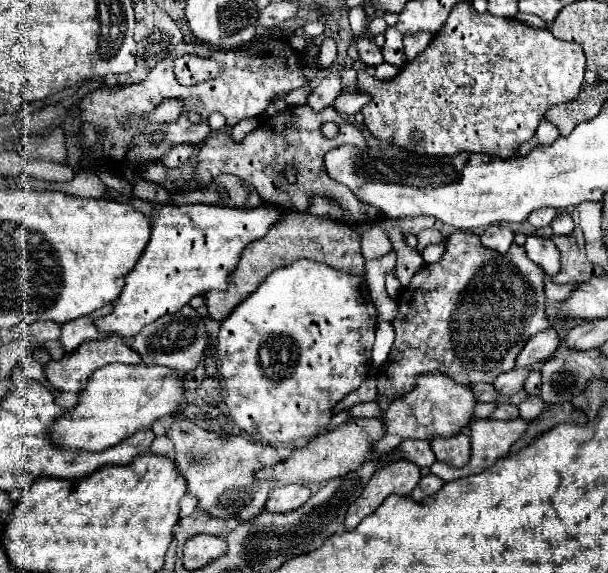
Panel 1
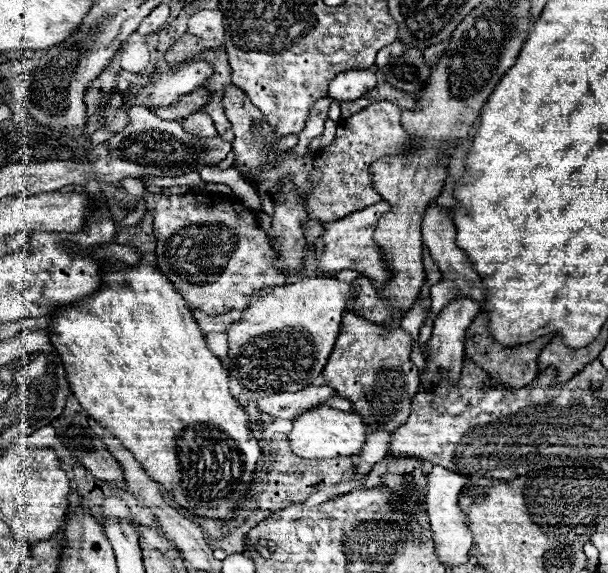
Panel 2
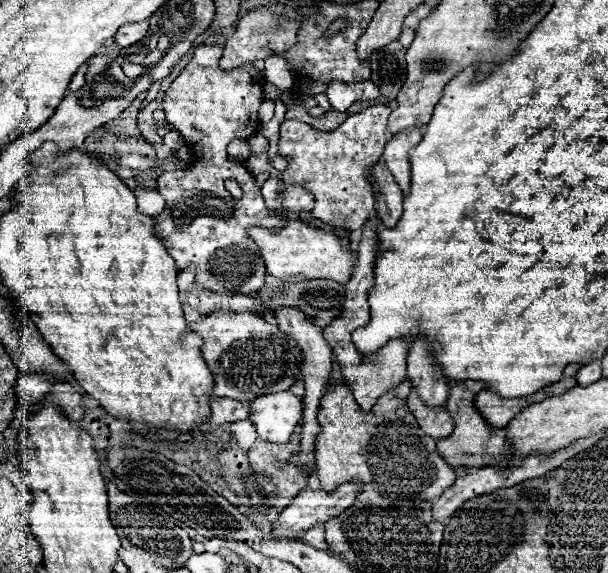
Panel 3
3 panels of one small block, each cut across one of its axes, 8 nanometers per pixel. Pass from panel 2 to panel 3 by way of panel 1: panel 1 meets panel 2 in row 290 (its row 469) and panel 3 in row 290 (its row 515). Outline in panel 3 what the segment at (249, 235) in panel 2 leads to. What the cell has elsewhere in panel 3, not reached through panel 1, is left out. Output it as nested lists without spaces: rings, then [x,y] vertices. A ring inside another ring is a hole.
[[[198,46],[194,50],[192,60],[174,78],[174,82],[170,84],[170,88],[166,90],[166,96],[162,100],[162,108],[166,112],[166,122],[172,124],[174,130],[178,130],[184,136],[188,146],[194,150],[196,160],[194,160],[190,172],[176,170],[174,176],[158,178],[158,192],[164,196],[166,208],[162,214],[158,214],[154,218],[156,220],[154,234],[166,246],[166,250],[170,252],[170,256],[174,258],[174,262],[178,264],[180,270],[192,266],[196,282],[200,286],[204,286],[206,290],[222,294],[222,296],[234,296],[234,294],[250,296],[250,294],[256,294],[256,290],[260,290],[260,286],[264,286],[266,266],[264,266],[258,246],[248,236],[248,228],[260,226],[260,228],[268,228],[268,230],[280,230],[284,224],[282,214],[278,216],[278,214],[268,212],[268,208],[262,200],[262,194],[260,194],[260,186],[254,182],[254,176],[246,170],[246,166],[242,166],[240,162],[230,158],[226,152],[226,146],[232,140],[250,138],[252,134],[258,132],[258,108],[264,102],[262,86],[264,86],[264,82],[252,64],[224,72],[218,68],[218,46]],[[228,178],[234,178],[240,184],[242,198],[232,198],[228,194],[228,190],[224,188],[224,182]]]

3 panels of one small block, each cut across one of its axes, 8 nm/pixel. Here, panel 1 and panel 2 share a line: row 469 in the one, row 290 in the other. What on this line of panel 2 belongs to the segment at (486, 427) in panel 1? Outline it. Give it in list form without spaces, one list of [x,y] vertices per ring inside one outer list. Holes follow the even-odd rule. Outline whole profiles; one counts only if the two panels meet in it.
[[[432,204],[432,206],[426,210],[424,218],[422,218],[422,240],[424,240],[424,244],[428,246],[428,250],[430,250],[430,254],[432,254],[434,262],[436,262],[438,268],[442,270],[442,280],[440,280],[436,286],[430,288],[432,308],[430,308],[430,316],[426,318],[426,324],[424,324],[424,328],[420,330],[420,338],[418,338],[420,350],[422,350],[422,354],[426,356],[426,354],[428,354],[426,344],[428,344],[428,340],[430,340],[432,322],[434,322],[438,310],[446,306],[446,292],[450,292],[450,294],[460,292],[462,296],[470,296],[470,298],[474,298],[476,302],[482,302],[482,300],[484,300],[484,294],[486,294],[486,288],[482,286],[480,276],[476,274],[476,270],[474,270],[472,262],[468,260],[466,252],[460,250],[460,248],[456,246],[456,226],[452,224],[452,218],[444,216],[444,210],[438,210],[436,204]]]

